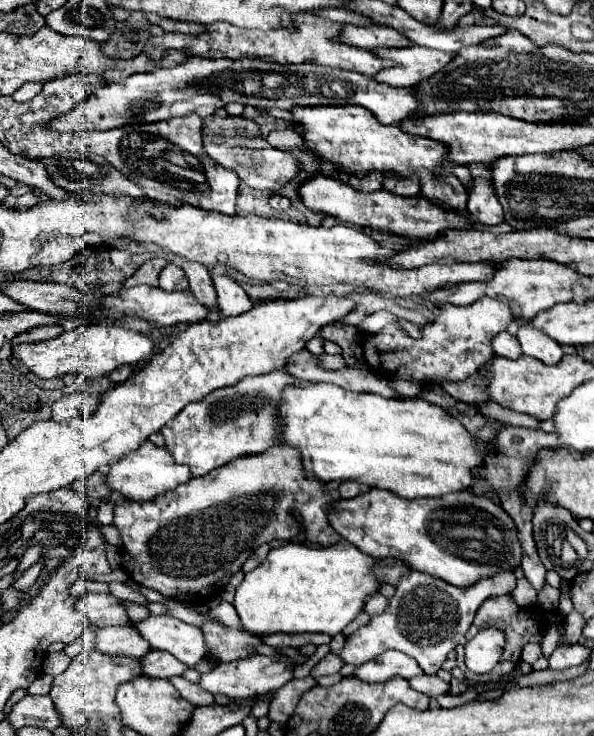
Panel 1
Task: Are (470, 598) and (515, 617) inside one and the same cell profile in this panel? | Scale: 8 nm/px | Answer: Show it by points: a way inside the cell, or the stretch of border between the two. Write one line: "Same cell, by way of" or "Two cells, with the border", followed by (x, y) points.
Two cells, with the border (467, 640), (465, 638), (466, 633), (472, 626), (476, 611), (482, 606), (482, 603), (485, 603), (486, 599), (492, 597), (511, 595)

